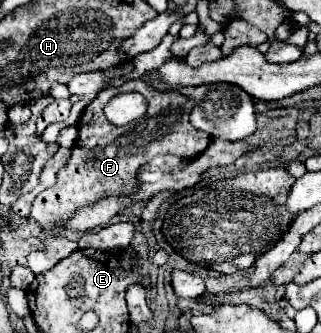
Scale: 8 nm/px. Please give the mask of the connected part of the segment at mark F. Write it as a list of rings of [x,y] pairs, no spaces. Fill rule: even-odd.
[[[130,80],[124,86],[112,86],[98,94],[98,98],[84,110],[78,122],[80,132],[78,140],[72,146],[70,160],[60,168],[56,184],[52,188],[46,188],[32,202],[30,216],[48,234],[42,240],[44,248],[28,254],[28,266],[34,274],[46,272],[50,266],[70,256],[78,248],[74,242],[68,242],[64,236],[58,236],[58,230],[62,230],[62,224],[66,224],[72,218],[72,214],[76,214],[80,208],[98,204],[104,198],[122,198],[138,190],[140,182],[136,178],[136,172],[142,164],[146,164],[146,160],[160,154],[176,154],[182,156],[184,160],[190,160],[208,148],[212,138],[198,132],[188,120],[192,108],[194,108],[192,98],[178,92],[158,92],[140,80]],[[130,90],[140,92],[148,100],[148,110],[144,118],[138,118],[118,128],[106,120],[102,108],[116,94]]]

